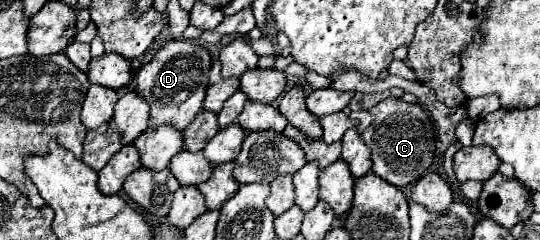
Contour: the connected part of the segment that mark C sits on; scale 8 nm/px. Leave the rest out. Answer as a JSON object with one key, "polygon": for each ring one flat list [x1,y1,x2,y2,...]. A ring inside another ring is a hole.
{"polygon":[[387,98,369,110,373,122,361,134,371,150,373,172,389,184,403,188,419,180,435,156,435,126,421,104,409,104,401,98]]}

